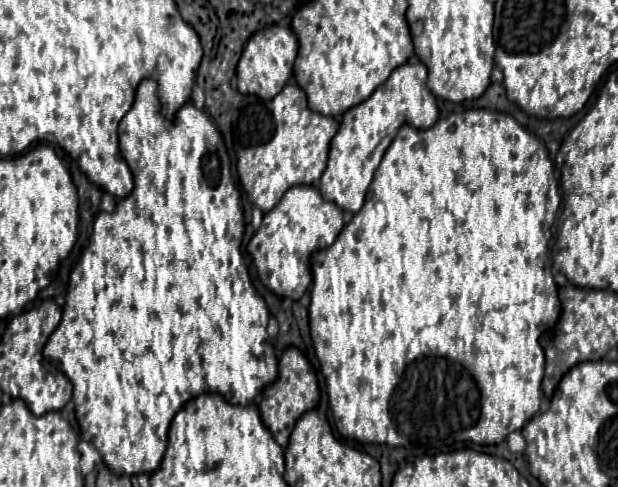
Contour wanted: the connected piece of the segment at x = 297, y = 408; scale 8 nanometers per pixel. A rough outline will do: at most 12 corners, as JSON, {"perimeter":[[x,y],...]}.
{"perimeter":[[288,347],[262,391],[262,421],[288,445],[298,417],[320,399],[300,349]]}

